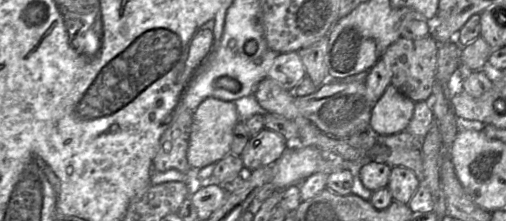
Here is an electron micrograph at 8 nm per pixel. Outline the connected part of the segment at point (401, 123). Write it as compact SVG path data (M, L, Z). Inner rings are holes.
M391 84L371 110L370 128L378 135L393 135L407 129L415 103Z

